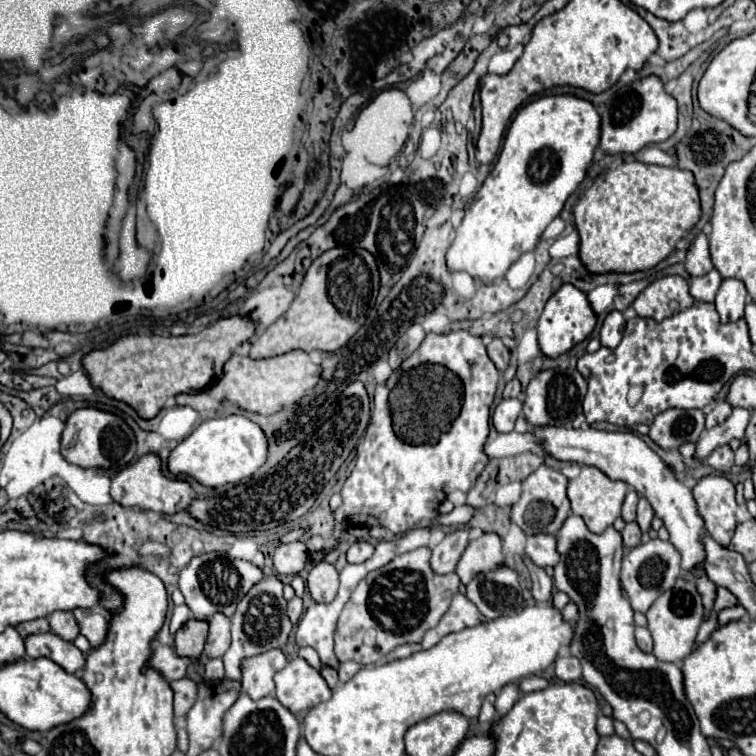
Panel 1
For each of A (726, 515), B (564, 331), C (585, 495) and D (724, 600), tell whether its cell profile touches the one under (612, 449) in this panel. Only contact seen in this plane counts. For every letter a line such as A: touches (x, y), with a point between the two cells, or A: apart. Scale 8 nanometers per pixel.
A: touches (699, 512)
B: apart
C: touches (607, 475)
D: touches (714, 600)

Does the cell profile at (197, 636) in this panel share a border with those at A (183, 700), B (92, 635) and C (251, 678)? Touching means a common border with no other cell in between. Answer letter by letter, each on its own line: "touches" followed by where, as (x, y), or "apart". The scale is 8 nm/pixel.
A: apart
B: apart
C: apart

